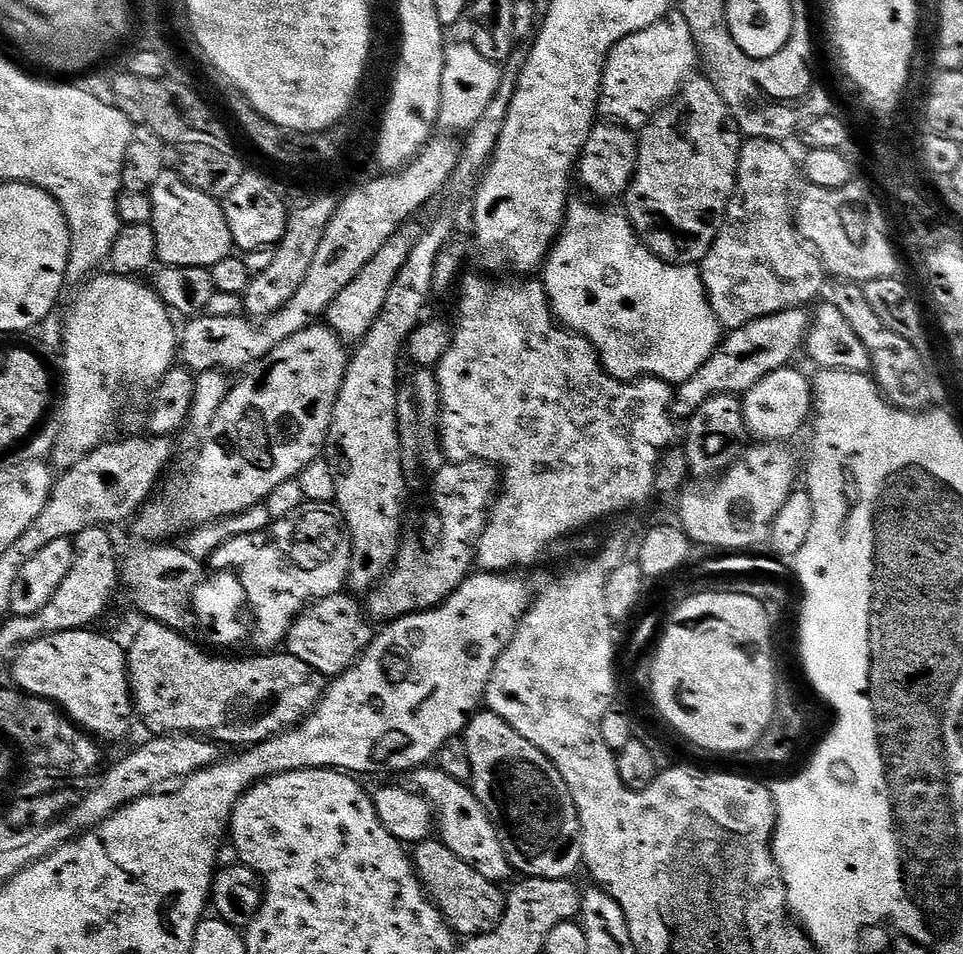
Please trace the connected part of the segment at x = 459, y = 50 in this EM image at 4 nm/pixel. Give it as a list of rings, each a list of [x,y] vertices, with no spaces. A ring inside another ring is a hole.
[[[449,43],[444,50],[444,69],[442,70],[442,94],[440,95],[440,118],[438,121],[445,133],[468,133],[482,118],[486,106],[490,106],[490,98],[500,85],[501,65],[495,60],[488,60],[483,52],[479,52],[475,43],[452,44]]]

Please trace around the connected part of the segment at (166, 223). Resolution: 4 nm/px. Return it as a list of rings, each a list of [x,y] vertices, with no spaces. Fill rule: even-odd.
[[[166,170],[158,174],[158,178],[150,189],[150,201],[150,223],[156,239],[156,258],[161,265],[169,268],[207,268],[210,270],[227,256],[233,255],[232,235],[221,201],[202,194],[202,190],[194,190],[194,186],[185,182],[175,170]]]

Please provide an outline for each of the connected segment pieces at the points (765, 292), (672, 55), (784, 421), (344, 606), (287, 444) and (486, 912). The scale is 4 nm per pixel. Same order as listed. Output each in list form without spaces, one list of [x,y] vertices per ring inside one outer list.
[[[745,139],[743,141],[740,150],[740,165],[736,171],[736,189],[732,195],[732,201],[728,203],[728,214],[724,218],[724,225],[720,227],[720,233],[715,236],[715,242],[712,243],[711,250],[704,255],[704,259],[701,260],[700,263],[704,291],[708,297],[708,302],[714,310],[717,320],[728,330],[741,328],[763,316],[776,316],[782,310],[802,308],[811,305],[811,300],[824,288],[824,268],[819,264],[821,261],[818,259],[817,253],[813,251],[811,247],[806,246],[801,233],[798,231],[797,225],[794,223],[794,216],[792,220],[794,200],[792,204],[792,200],[788,195],[792,192],[792,179],[795,178],[796,172],[798,176],[798,164],[797,161],[796,164],[792,161],[792,156],[786,149],[788,148],[785,147],[783,143],[776,143],[774,141],[753,139]]]
[[[678,10],[663,16],[654,26],[638,30],[613,46],[604,62],[604,84],[600,88],[599,115],[605,121],[629,130],[639,130],[651,122],[661,107],[679,96],[680,89],[693,79],[698,53],[690,22]]]
[[[789,366],[762,378],[762,382],[743,393],[742,403],[745,429],[753,432],[757,441],[788,442],[784,440],[798,435],[800,427],[809,423],[814,408],[814,388],[809,377],[807,380],[796,366]]]
[[[337,594],[309,603],[292,621],[286,637],[287,655],[306,662],[306,666],[320,672],[325,678],[340,676],[352,667],[372,645],[374,628],[371,628],[373,625],[365,609],[361,605],[359,608],[351,598],[348,594]]]
[[[317,322],[294,334],[272,351],[271,359],[280,360],[265,376],[255,380],[248,376],[232,389],[227,389],[221,408],[203,433],[204,445],[200,457],[192,464],[188,476],[176,480],[165,490],[165,500],[153,499],[144,505],[135,517],[136,532],[144,542],[168,542],[171,536],[180,536],[191,528],[212,524],[223,516],[236,516],[248,512],[255,504],[263,505],[268,495],[288,480],[295,480],[310,462],[321,459],[328,443],[328,431],[334,414],[336,399],[344,381],[344,372],[350,359],[344,341],[332,333],[331,328]]]
[[[429,838],[415,845],[414,867],[421,884],[424,885],[424,891],[430,894],[453,933],[464,938],[479,936],[480,933],[495,928],[497,922],[504,916],[506,896],[501,885],[482,878],[478,870],[458,859],[448,849],[447,844],[439,839]]]

